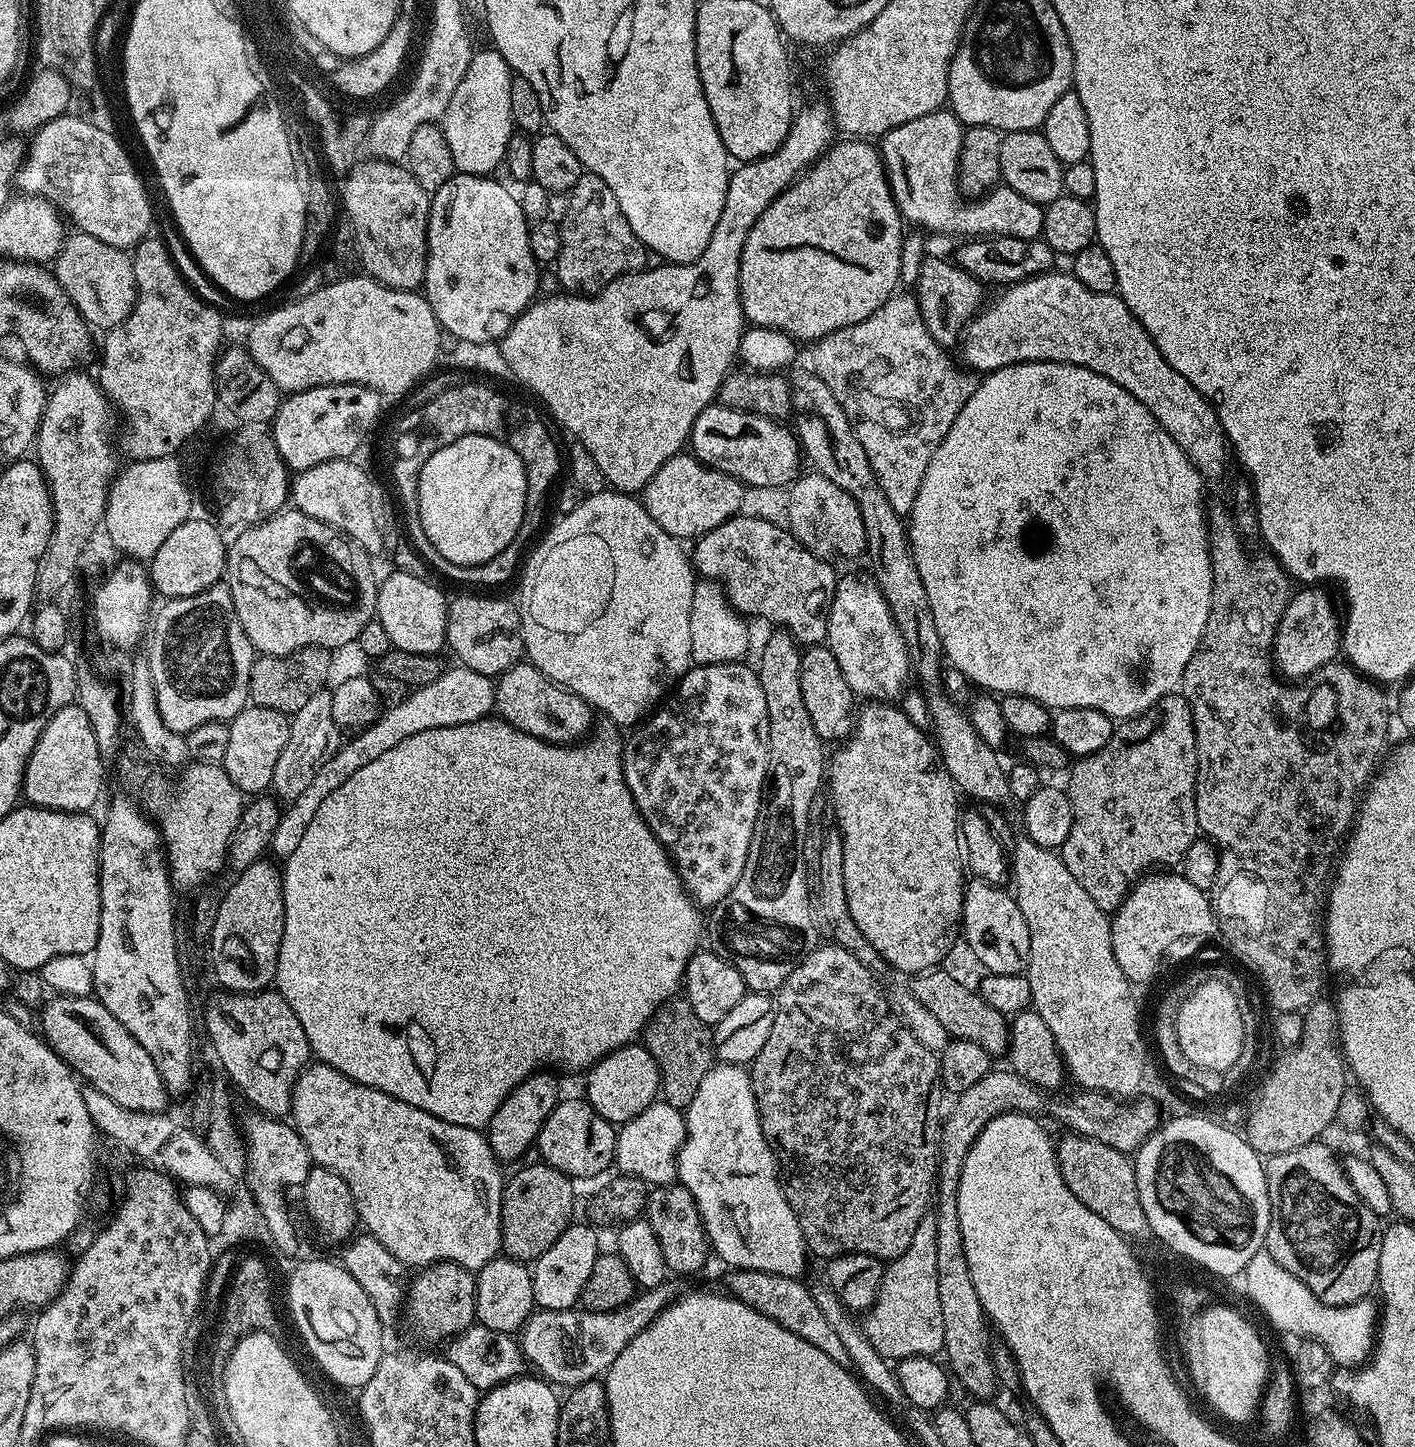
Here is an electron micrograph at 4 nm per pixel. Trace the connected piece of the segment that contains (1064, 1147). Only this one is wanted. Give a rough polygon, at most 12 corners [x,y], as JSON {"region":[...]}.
{"region":[[1075,1134],[1054,1164],[1074,1198],[1133,1241],[1150,1229],[1135,1163]]}

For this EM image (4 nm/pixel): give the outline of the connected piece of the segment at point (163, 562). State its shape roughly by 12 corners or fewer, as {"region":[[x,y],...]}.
{"region":[[190,518],[158,546],[150,583],[161,597],[221,583],[226,540]]}

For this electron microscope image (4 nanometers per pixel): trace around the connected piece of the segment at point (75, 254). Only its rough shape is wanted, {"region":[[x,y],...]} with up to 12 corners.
{"region":[[73,231],[54,275],[93,329],[136,304],[132,257]]}

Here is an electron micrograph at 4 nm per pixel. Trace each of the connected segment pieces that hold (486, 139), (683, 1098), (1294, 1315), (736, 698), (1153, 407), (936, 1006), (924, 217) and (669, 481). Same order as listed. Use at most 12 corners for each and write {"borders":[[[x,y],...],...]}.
{"borders":[[[473,53],[440,121],[459,175],[489,175],[514,135],[512,69]],[[686,998],[660,1005],[642,1043],[662,1100],[684,1110],[714,1064],[713,1029]],[[1264,1248],[1249,1298],[1279,1333],[1319,1341],[1339,1367],[1371,1357],[1378,1308],[1323,1304]],[[747,663],[688,669],[622,744],[689,896],[738,882],[768,779]],[[1068,270],[1007,285],[963,329],[963,363],[1028,360],[1118,382],[1201,476],[1215,410],[1119,294]],[[951,971],[911,982],[949,1037],[993,1058],[1008,1050],[1009,1021]],[[951,110],[879,141],[901,217],[925,233],[1037,239],[1044,208],[1010,187],[960,204]],[[691,454],[650,478],[642,503],[681,542],[743,509],[745,485]]]}

